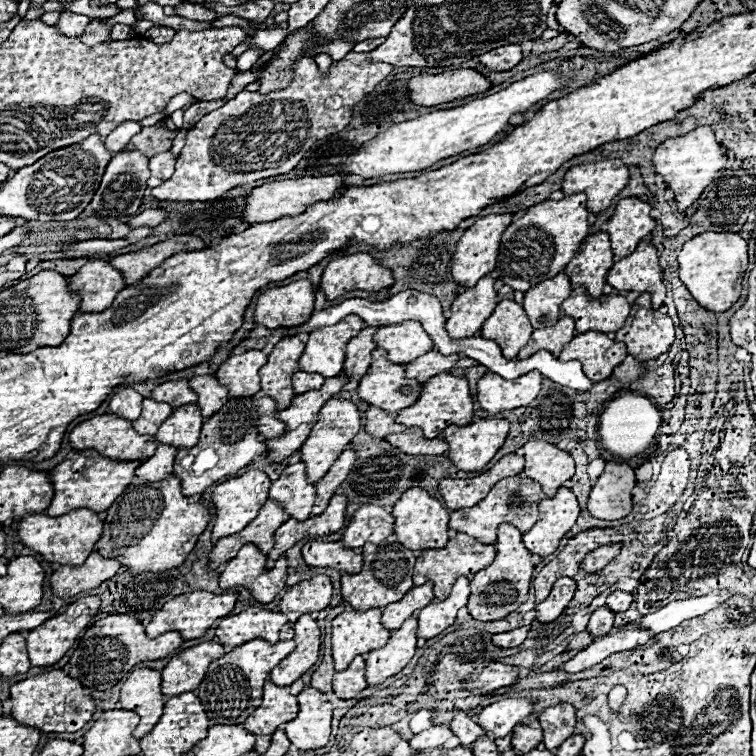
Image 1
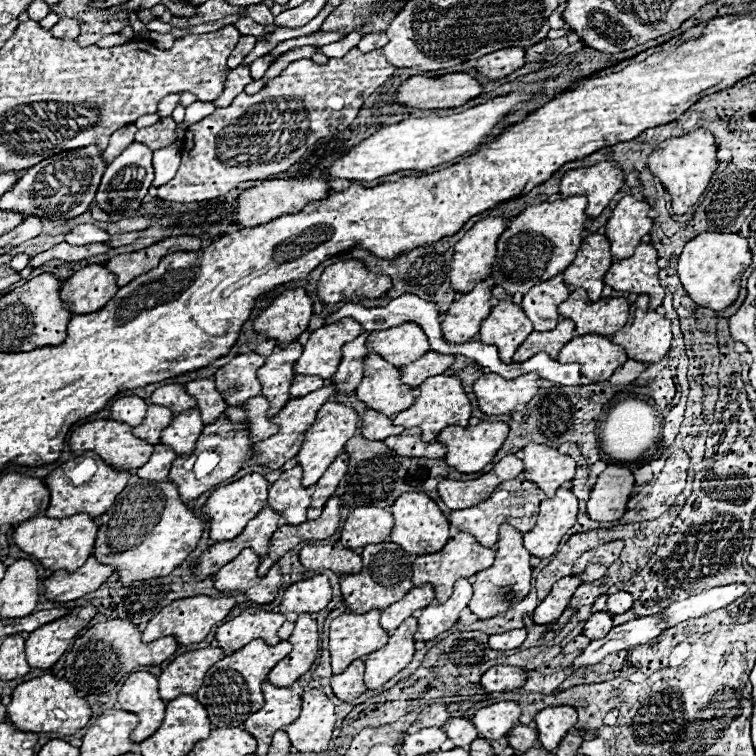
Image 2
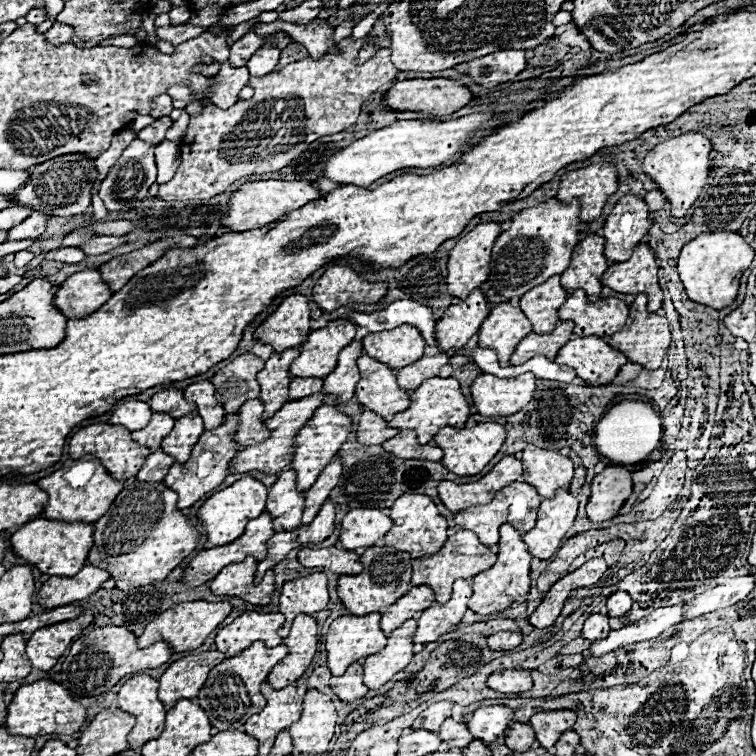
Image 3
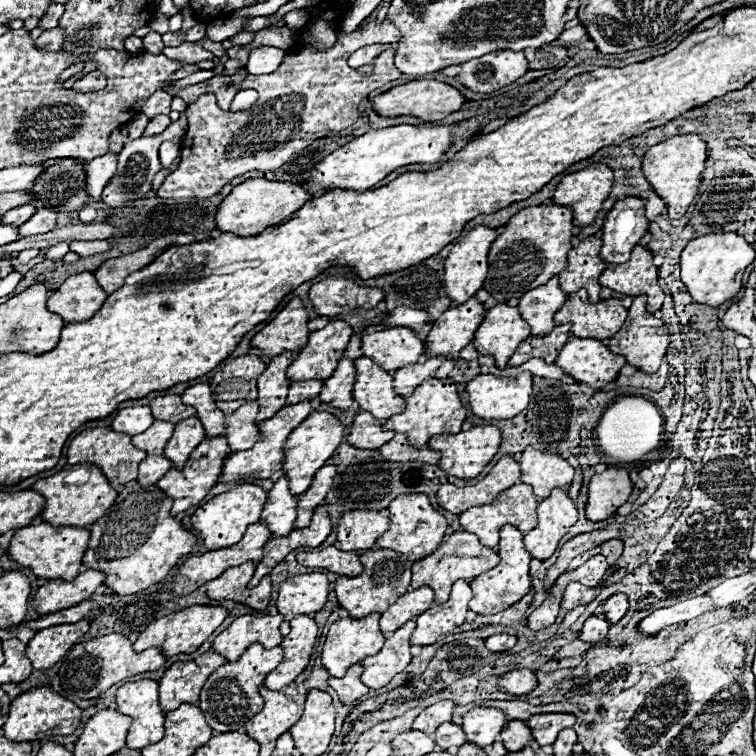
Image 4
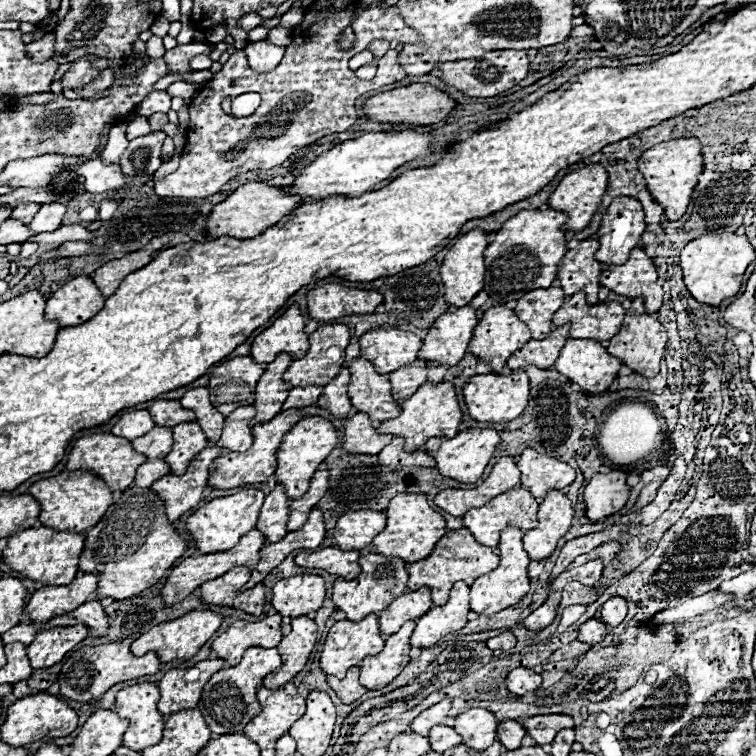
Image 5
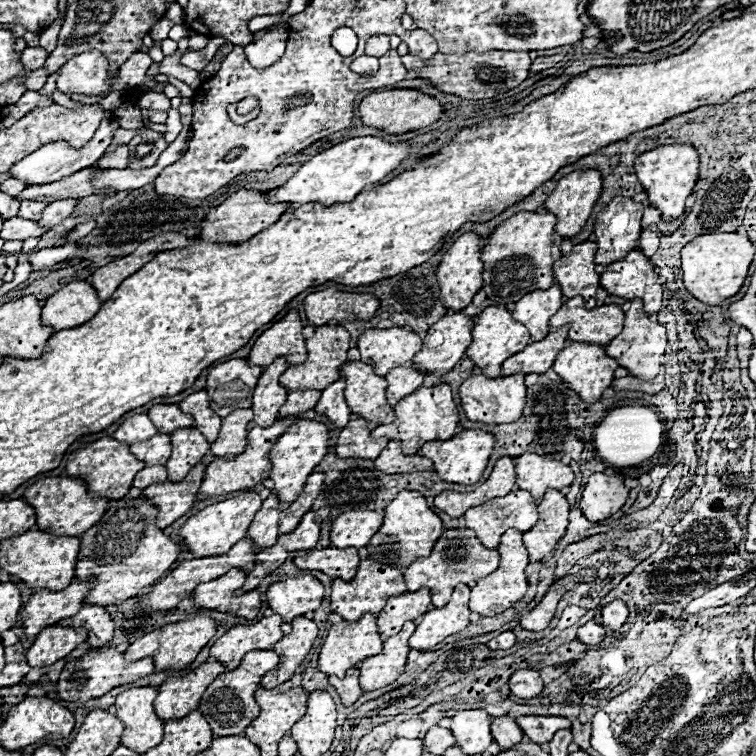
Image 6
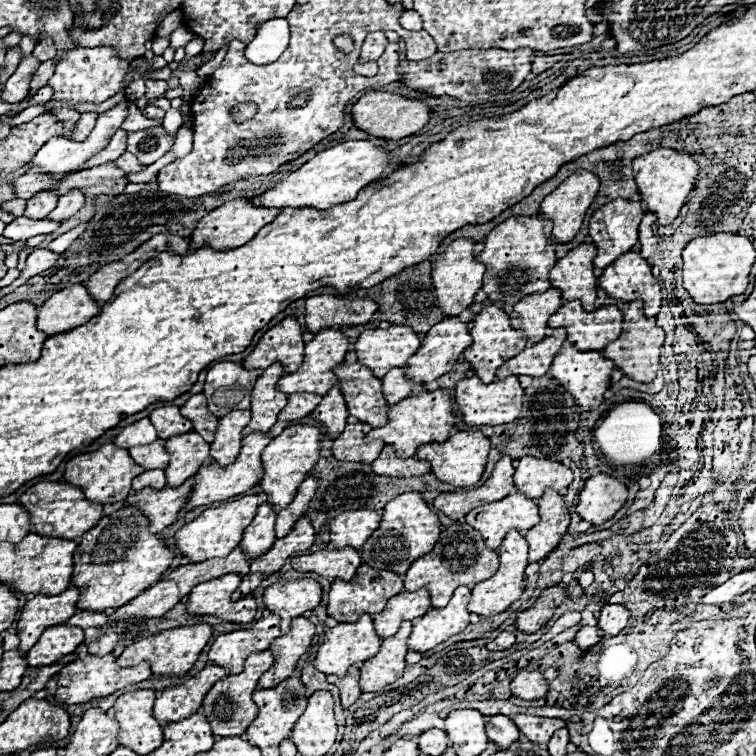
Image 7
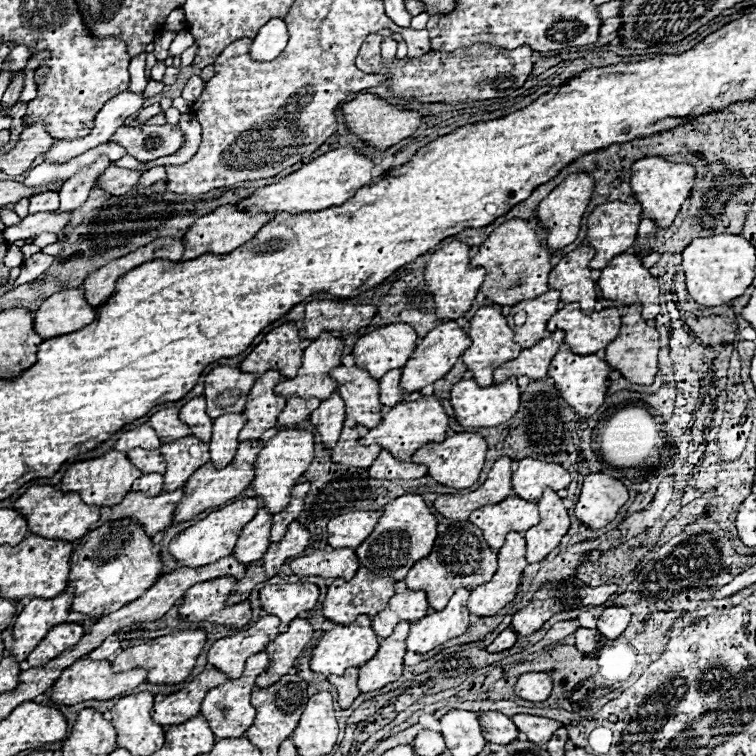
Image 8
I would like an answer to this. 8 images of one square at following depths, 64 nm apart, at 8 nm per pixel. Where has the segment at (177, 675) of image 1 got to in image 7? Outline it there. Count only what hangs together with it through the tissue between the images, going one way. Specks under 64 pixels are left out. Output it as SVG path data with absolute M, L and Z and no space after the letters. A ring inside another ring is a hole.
M206 664L206 668L198 672L194 678L190 678L186 684L162 690L154 702L154 718L162 724L168 724L170 720L184 720L186 716L192 716L200 710L206 692L224 676L224 668Z

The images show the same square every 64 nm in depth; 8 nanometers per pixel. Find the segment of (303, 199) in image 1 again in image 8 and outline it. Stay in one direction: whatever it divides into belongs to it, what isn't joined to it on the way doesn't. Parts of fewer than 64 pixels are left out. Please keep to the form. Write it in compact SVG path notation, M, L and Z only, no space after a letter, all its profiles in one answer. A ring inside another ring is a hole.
M226 204L222 208L218 208L216 212L210 212L202 218L198 218L190 228L188 232L184 234L184 256L182 260L194 260L196 256L202 256L206 252L212 252L212 254L228 254L232 252L234 248L242 246L246 240L250 240L260 228L262 224L270 222L270 218L274 218L274 214L246 214L242 210L238 210L236 206L232 204Z

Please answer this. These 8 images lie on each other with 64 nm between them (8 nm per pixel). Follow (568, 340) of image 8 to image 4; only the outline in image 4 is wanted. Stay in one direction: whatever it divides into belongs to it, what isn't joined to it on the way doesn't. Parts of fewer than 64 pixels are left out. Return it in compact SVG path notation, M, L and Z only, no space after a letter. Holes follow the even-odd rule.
M578 290L574 294L568 296L566 304L554 314L554 322L556 324L572 324L570 332L576 336L576 338L596 338L596 340L606 340L610 336L614 336L624 320L626 320L626 314L628 310L622 306L622 300L600 300L598 304L590 304L588 298L586 298L586 290Z

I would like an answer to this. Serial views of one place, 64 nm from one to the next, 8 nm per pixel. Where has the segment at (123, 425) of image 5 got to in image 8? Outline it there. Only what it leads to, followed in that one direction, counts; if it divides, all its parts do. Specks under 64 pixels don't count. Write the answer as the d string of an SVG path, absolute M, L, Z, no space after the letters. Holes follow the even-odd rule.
M142 424L136 430L130 430L126 434L122 434L122 438L116 442L114 446L118 452L128 452L132 448L146 448L146 450L156 450L160 448L160 440L156 436L156 432L148 426Z

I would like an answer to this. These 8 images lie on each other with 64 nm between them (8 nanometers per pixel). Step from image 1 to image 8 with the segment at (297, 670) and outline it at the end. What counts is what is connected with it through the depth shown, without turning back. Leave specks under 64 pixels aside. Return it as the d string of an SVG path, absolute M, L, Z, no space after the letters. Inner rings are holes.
M306 618L292 620L288 630L284 634L276 636L264 648L264 652L270 658L270 664L268 664L266 672L262 672L256 678L256 686L266 688L266 684L274 684L274 680L280 680L284 674L288 674L288 670L294 666L294 662L300 656L300 652L304 650L304 646L312 640L312 634L314 634L312 624Z

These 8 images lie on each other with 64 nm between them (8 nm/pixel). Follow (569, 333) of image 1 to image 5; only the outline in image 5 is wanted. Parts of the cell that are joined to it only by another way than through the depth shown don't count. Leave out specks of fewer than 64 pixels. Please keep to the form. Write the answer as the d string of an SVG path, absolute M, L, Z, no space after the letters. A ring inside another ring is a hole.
M568 326L556 328L544 340L530 340L522 350L514 352L508 358L506 370L514 372L514 370L524 370L526 366L536 366L540 370L546 370L558 360L562 344L566 344L566 340L568 340Z

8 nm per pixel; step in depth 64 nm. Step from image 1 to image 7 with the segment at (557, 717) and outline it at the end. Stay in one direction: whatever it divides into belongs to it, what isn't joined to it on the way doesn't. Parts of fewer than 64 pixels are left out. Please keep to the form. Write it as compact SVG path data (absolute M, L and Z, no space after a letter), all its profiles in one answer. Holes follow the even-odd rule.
M518 714L512 718L514 724L520 728L520 732L534 744L546 744L550 736L558 728L566 728L566 722L560 718L540 718L540 716L528 716Z

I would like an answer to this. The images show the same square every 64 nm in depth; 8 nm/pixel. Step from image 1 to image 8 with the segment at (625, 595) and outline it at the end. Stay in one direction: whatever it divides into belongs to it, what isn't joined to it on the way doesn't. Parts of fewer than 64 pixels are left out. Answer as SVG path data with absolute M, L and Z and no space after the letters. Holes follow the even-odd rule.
M616 606L604 608L602 616L598 618L598 632L608 640L616 640L630 624L630 616L632 614L626 608L616 608Z

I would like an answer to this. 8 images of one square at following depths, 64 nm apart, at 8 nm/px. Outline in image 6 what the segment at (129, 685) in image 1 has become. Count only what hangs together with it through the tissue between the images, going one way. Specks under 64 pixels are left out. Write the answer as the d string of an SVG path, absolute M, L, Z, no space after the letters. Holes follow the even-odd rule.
M152 686L130 688L116 698L116 716L124 722L122 746L132 748L138 754L148 752L154 744L162 742L164 722L154 712L154 700L158 690Z

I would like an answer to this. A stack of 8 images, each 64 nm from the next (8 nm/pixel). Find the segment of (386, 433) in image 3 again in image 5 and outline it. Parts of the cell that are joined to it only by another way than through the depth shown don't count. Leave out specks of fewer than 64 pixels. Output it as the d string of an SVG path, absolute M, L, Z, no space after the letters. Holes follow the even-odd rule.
M358 412L344 424L344 436L342 436L342 450L348 454L378 454L386 444L390 444L394 436L376 434L376 428L372 426L372 420Z

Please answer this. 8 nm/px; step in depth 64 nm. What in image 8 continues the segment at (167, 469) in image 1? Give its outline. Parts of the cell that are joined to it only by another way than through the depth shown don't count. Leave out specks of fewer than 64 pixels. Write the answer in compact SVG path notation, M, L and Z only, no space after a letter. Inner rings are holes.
M146 474L132 484L132 492L144 492L148 496L162 492L162 474Z

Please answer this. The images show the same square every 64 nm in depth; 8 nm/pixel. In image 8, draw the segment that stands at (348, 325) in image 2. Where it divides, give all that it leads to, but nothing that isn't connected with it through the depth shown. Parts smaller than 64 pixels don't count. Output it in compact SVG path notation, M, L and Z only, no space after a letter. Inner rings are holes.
M322 332L312 344L304 350L302 366L298 376L292 380L282 380L276 384L276 396L302 396L302 398L318 398L326 400L336 390L334 380L330 380L328 372L340 366L342 358L342 338L332 336L330 332Z

